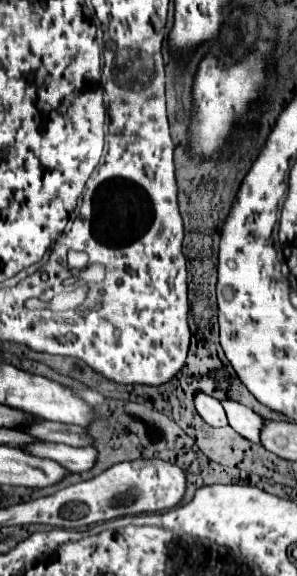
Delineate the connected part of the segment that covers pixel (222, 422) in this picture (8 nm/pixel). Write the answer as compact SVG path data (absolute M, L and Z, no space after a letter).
M198 394L194 402L196 402L198 414L204 418L206 424L210 424L210 426L228 426L226 412L224 412L222 404L216 398L206 396L206 394Z

